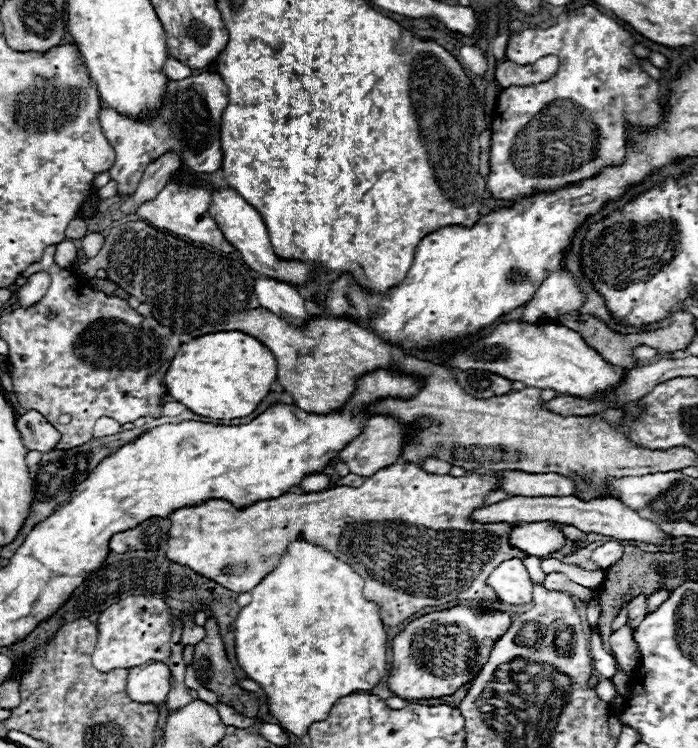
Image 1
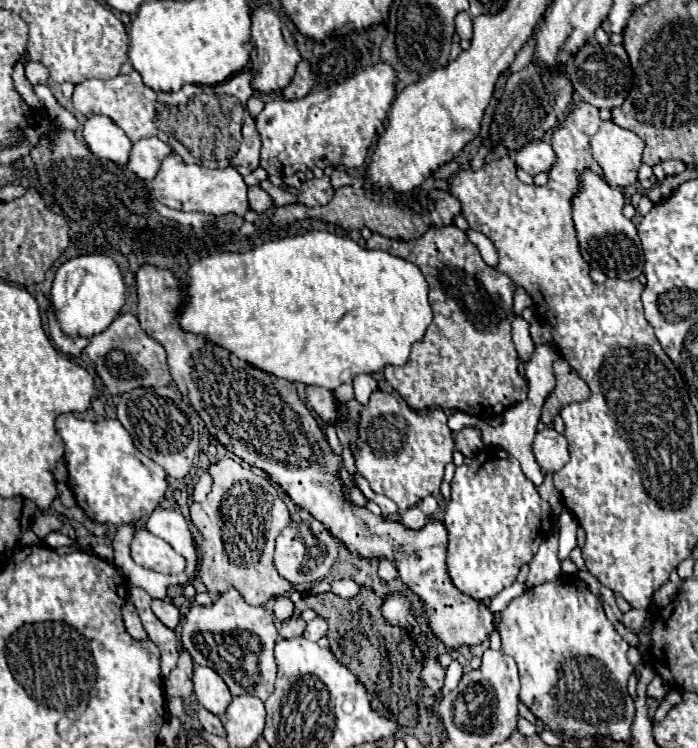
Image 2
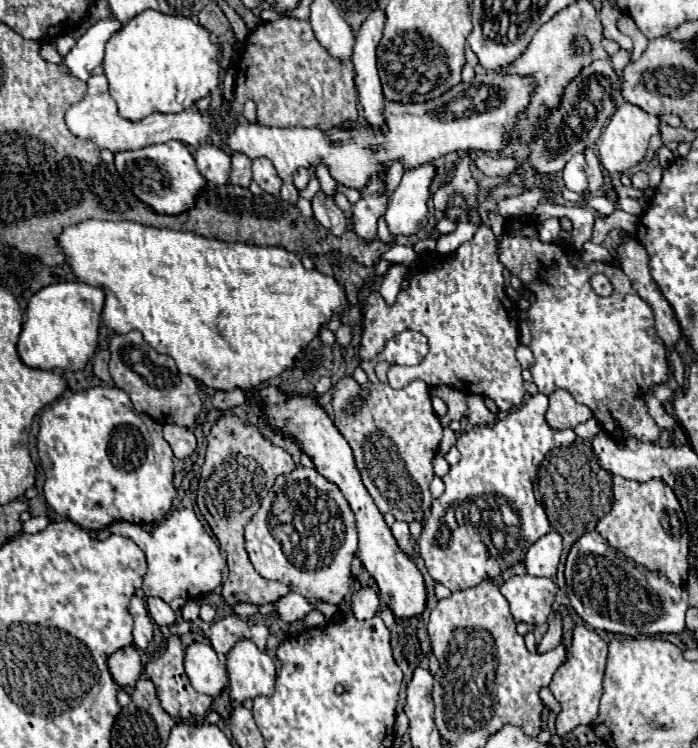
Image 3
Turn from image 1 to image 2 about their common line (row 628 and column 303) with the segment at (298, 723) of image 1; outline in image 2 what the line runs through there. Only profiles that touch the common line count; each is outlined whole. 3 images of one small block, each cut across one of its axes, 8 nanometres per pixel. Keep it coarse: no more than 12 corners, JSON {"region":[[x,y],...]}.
{"region":[[330,232],[190,264],[178,314],[336,390],[432,322],[412,262]]}

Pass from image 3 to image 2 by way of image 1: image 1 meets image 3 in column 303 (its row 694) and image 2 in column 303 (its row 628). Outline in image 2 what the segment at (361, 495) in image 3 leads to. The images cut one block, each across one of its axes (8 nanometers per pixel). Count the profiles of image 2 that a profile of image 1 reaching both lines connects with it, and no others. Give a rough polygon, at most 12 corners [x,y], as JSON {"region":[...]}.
{"region":[[170,270],[138,320],[210,434],[350,550],[390,560],[448,650],[494,614],[452,586],[448,534],[352,504],[296,386],[178,326]]}

